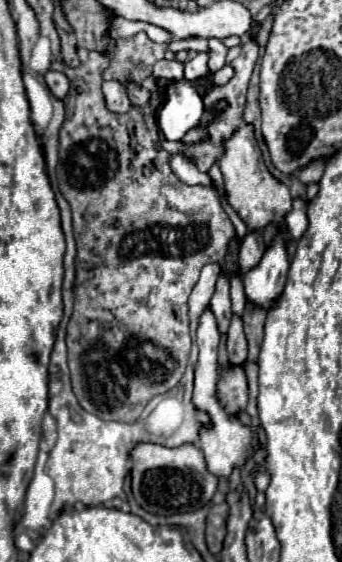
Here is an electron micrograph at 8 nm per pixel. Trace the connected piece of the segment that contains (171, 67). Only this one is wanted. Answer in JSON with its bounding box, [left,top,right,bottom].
[152,51,197,79]

